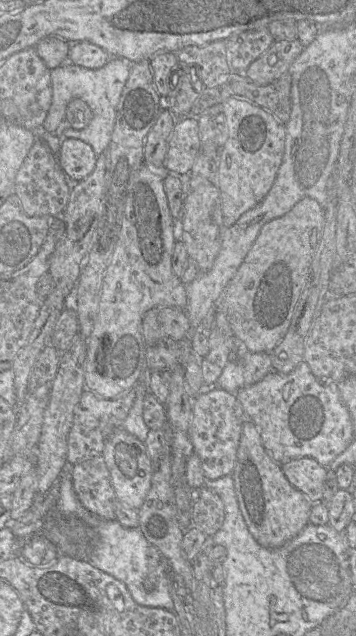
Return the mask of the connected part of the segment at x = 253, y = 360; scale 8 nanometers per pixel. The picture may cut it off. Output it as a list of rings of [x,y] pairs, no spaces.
[[[248,350],[236,351],[236,355],[224,367],[216,386],[236,396],[240,389],[261,381],[271,371],[274,370],[270,353],[254,353]]]

